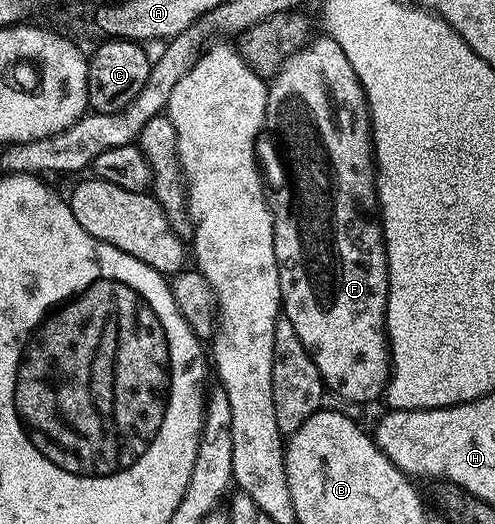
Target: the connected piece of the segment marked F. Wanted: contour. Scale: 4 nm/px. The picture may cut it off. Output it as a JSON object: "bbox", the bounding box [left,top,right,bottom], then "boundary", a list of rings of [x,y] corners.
{"bbox":[256,36,390,402],"boundary":[[[330,36],[313,37],[300,49],[293,52],[280,66],[280,70],[268,82],[268,103],[264,117],[264,130],[276,138],[261,136],[256,140],[256,161],[268,195],[268,205],[272,212],[274,228],[274,256],[278,264],[278,284],[280,285],[280,305],[283,317],[294,324],[298,340],[314,360],[318,372],[324,378],[325,387],[348,402],[372,402],[385,393],[390,377],[390,347],[386,329],[386,304],[388,303],[388,257],[384,247],[384,232],[378,217],[376,201],[376,160],[372,144],[372,119],[368,117],[368,101],[364,95],[364,85],[358,80],[346,52]]]}

